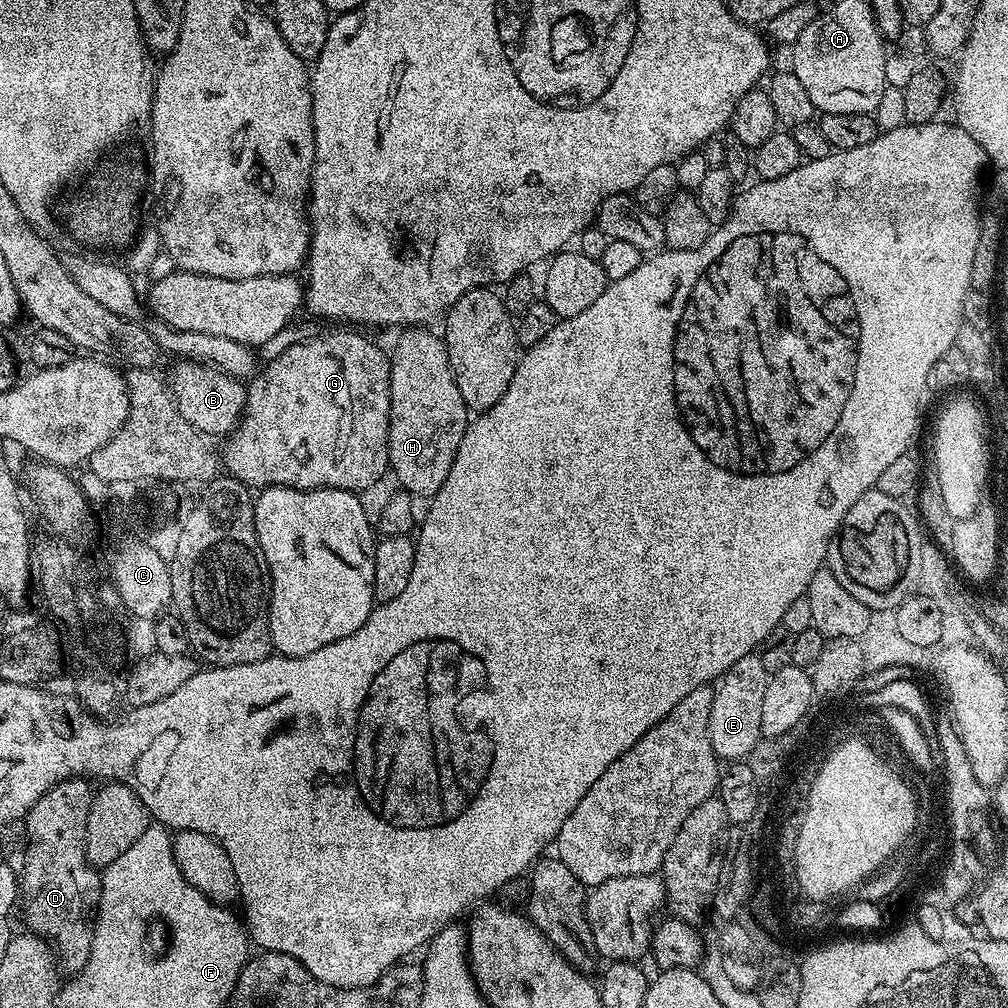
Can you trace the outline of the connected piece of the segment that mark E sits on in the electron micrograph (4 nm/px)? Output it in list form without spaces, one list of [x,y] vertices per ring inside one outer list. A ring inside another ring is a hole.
[[[751,652],[743,658],[738,658],[717,683],[718,688],[711,697],[708,733],[712,749],[719,759],[726,762],[741,761],[752,752],[753,746],[762,738],[760,735],[762,703],[769,675],[759,653]]]

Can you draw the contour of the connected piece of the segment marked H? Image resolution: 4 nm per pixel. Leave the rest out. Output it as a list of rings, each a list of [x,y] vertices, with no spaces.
[[[412,326],[403,329],[398,335],[396,346],[391,349],[390,370],[390,422],[388,423],[388,462],[393,477],[396,476],[403,491],[413,497],[431,498],[441,489],[442,483],[450,474],[462,434],[470,423],[470,410],[465,406],[458,384],[454,380],[449,364],[448,348],[443,339],[430,329]]]

